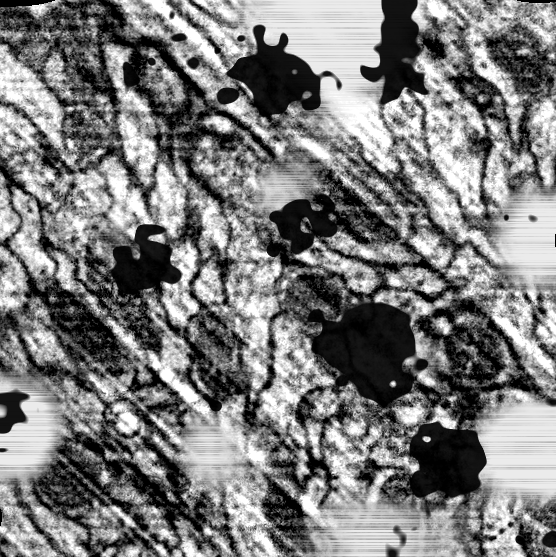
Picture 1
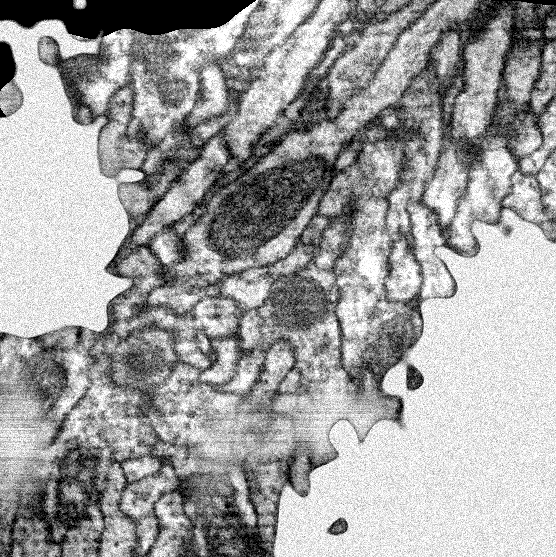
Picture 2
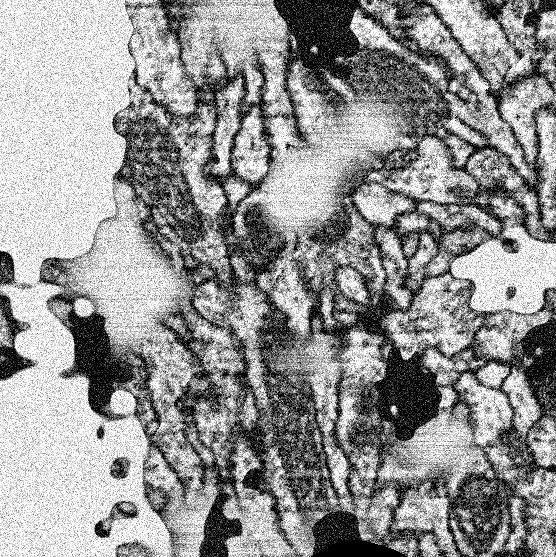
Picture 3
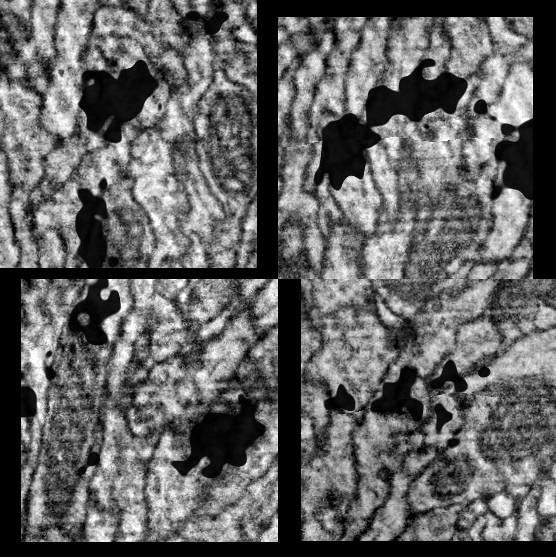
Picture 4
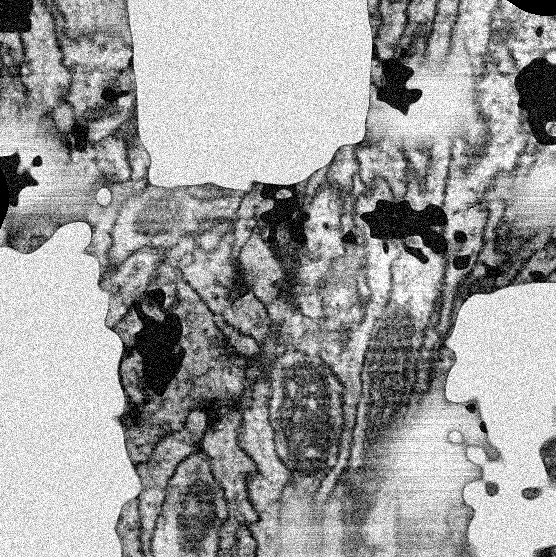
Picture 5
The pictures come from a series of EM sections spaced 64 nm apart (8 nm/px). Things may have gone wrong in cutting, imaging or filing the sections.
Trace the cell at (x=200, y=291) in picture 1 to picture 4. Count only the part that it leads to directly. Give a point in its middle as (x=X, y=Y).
(x=355, y=191)

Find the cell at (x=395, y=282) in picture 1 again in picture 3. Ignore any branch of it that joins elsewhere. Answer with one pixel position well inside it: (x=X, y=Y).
(x=450, y=218)

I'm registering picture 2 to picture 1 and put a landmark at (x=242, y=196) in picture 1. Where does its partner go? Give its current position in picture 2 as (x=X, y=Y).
(x=369, y=198)

